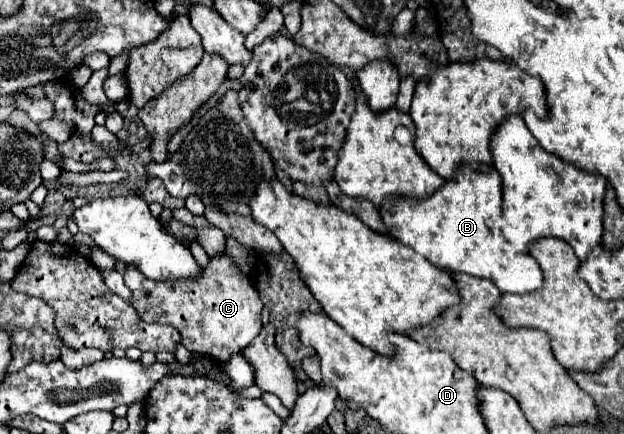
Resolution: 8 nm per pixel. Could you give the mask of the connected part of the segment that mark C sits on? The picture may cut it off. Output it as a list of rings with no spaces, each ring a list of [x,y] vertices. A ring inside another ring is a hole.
[[[227,254],[225,258],[211,258],[197,282],[177,282],[177,286],[145,282],[145,278],[141,278],[141,274],[137,274],[131,266],[123,278],[133,292],[133,306],[145,322],[175,326],[181,332],[183,346],[187,350],[201,356],[211,356],[221,364],[225,364],[233,354],[241,354],[263,328],[263,302],[257,288],[239,272]]]

